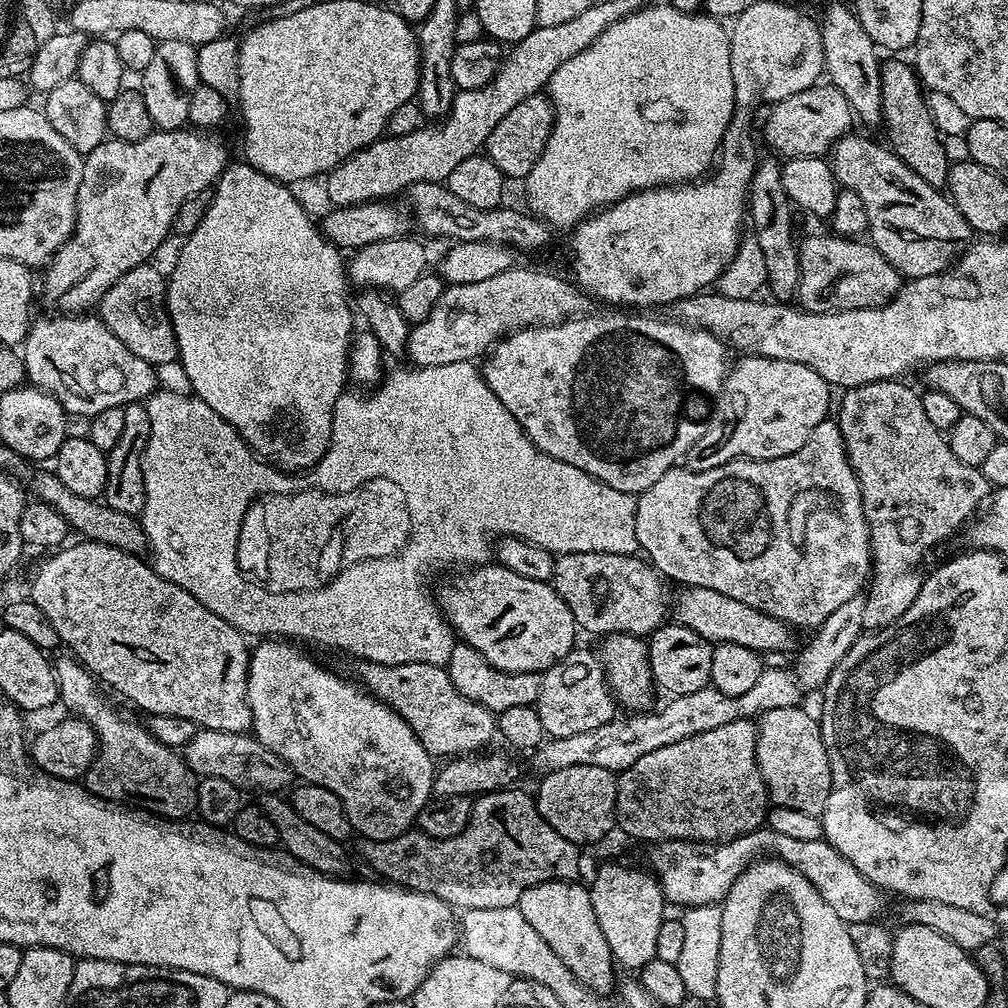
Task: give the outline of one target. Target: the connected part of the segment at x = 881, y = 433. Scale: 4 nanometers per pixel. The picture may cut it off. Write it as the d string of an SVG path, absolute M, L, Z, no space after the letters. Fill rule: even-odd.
M899 379L879 380L847 389L840 400L838 423L842 432L848 465L856 471L862 494L864 517L868 523L868 542L872 545L870 583L864 596L862 618L864 631L876 631L893 624L914 602L920 592L922 572L916 567L943 540L963 529L989 499L990 485L979 468L958 462L950 450L945 433L939 432L922 410L921 393L900 384Z

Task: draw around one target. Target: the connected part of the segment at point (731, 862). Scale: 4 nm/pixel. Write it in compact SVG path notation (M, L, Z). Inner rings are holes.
M757 830L747 832L744 836L736 836L727 842L661 840L653 843L649 848L652 849L648 852L649 865L647 864L647 867L660 881L660 889L664 892L665 901L669 905L681 904L681 909L684 910L697 908L703 904L720 904L740 873L746 871L749 864L753 863L761 854L771 854L773 857L783 860L794 870L798 870L798 874L802 874L808 879L810 886L814 886L814 890L818 890L818 894L822 894L824 901L830 906L834 906L834 914L838 914L838 918L842 918L842 922L846 925L871 920L879 921L883 917L880 915L883 914L884 907L887 906L889 900L883 888L874 886L874 882L862 878L862 874L858 874L858 870L854 870L853 863L848 862L842 854L838 854L838 850L834 850L834 846L827 844L823 838L814 842L805 842L795 838L785 838L783 834L777 832Z

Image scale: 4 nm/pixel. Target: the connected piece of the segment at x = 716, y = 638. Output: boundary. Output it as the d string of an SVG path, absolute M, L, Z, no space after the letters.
M684 586L679 591L680 597L677 600L675 597L674 600L675 623L694 630L694 634L702 634L702 638L709 640L713 646L738 644L761 654L788 651L791 653L797 647L797 633L789 625L762 610L754 610L754 606L746 606L746 602L726 598L726 594L718 594L718 590L709 588Z

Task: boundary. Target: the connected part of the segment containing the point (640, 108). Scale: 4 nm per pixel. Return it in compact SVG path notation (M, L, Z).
M664 2L652 4L649 8L648 5L641 6L634 14L614 22L593 44L586 46L586 50L574 54L574 58L570 58L570 62L562 62L562 66L558 66L558 70L554 70L546 89L546 95L552 102L552 133L542 150L542 158L538 158L538 162L534 162L534 170L530 170L530 174L522 184L522 187L528 191L529 206L527 205L527 207L539 219L553 229L571 230L585 216L590 216L599 209L607 208L610 204L616 204L632 192L641 192L647 188L662 188L666 184L692 182L703 177L713 167L720 144L723 142L723 135L726 133L736 106L733 75L730 72L730 32L727 27L723 28L720 24L723 23L719 19L707 14L680 12L677 8L668 7Z

